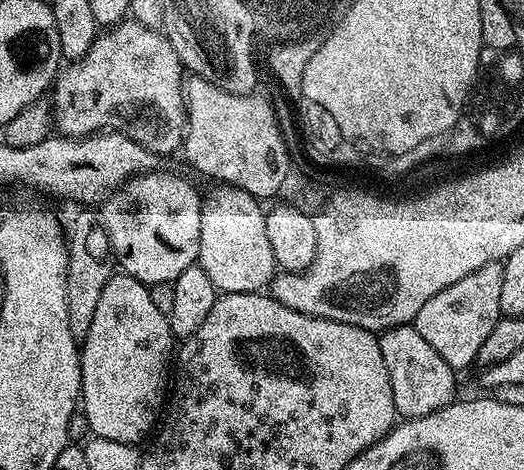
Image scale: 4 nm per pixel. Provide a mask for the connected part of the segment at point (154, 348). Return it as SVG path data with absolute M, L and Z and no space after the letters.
M122 272L112 273L109 284L105 284L105 292L101 292L97 312L93 312L89 336L82 339L79 355L83 389L81 411L88 417L89 428L94 437L117 440L121 444L139 444L143 437L146 439L156 429L165 406L165 391L169 386L169 371L173 366L171 342L173 343L173 335L170 317L153 305L150 289L133 276Z

